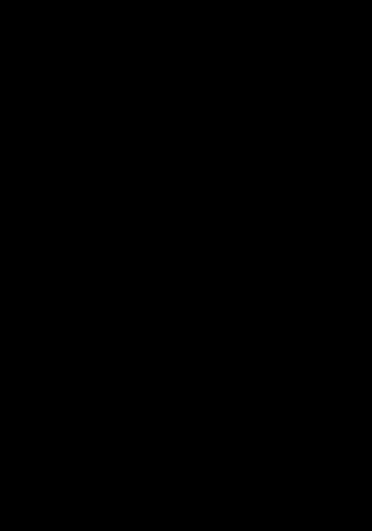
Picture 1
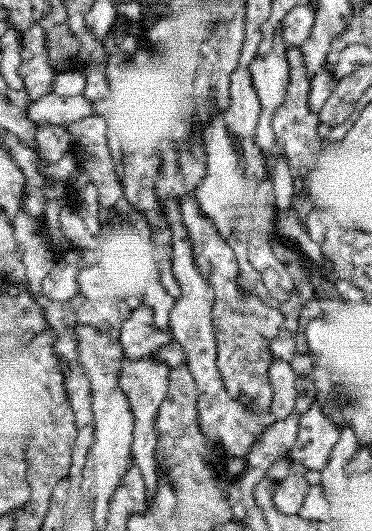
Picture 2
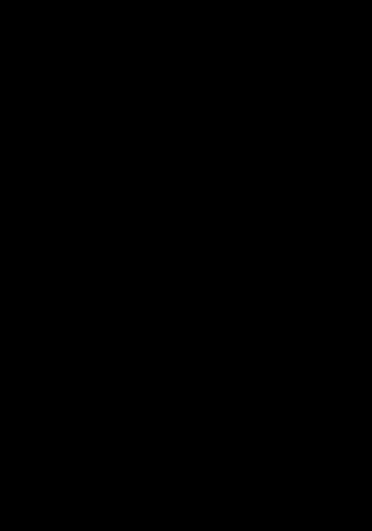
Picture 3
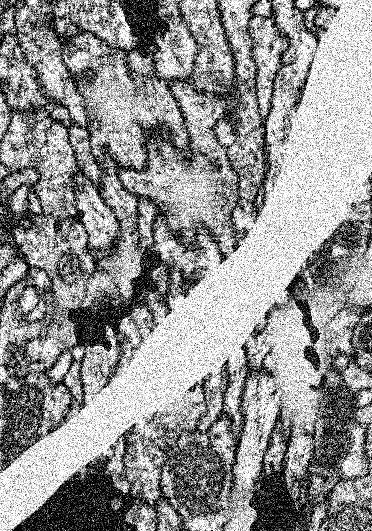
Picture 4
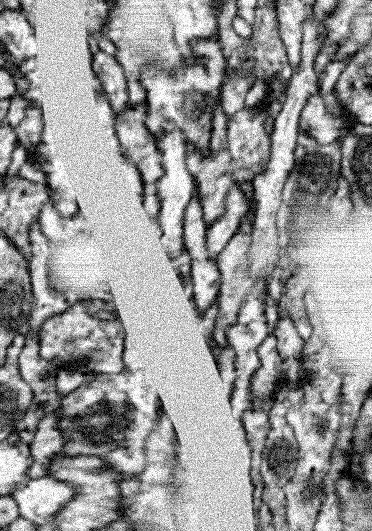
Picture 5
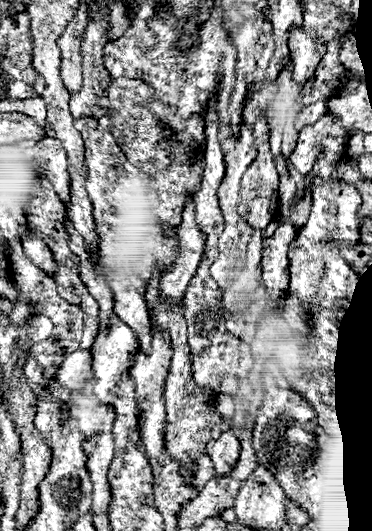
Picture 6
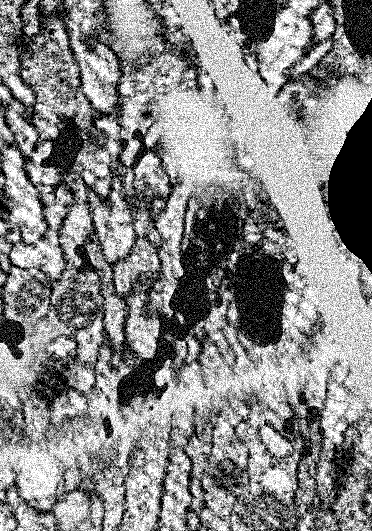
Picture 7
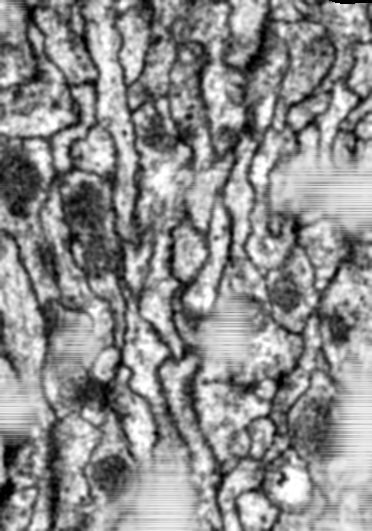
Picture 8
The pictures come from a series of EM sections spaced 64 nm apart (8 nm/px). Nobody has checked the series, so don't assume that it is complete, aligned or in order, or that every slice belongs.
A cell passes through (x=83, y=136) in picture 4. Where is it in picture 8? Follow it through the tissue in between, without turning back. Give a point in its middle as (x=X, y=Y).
(x=297, y=117)

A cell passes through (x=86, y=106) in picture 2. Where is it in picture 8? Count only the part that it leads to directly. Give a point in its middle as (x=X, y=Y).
(x=36, y=110)

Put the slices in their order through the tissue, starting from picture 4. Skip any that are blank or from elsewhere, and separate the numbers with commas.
4, 7, 5, 8, 6, 2

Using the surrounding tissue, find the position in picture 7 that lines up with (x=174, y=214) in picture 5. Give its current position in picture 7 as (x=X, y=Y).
(x=73, y=230)

